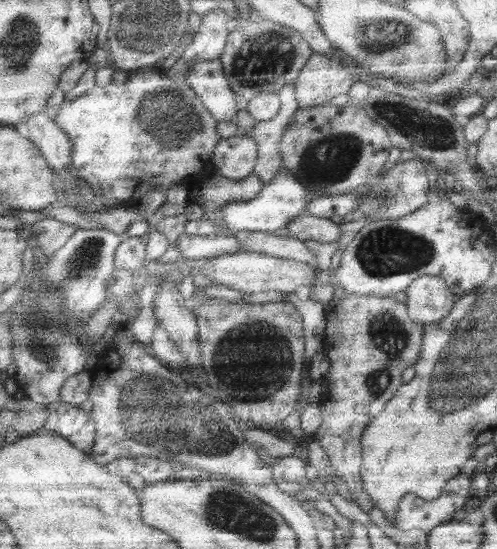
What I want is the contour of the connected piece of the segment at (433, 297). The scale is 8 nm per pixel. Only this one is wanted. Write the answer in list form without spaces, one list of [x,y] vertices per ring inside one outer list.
[[[428,274],[415,278],[405,290],[406,308],[410,319],[418,324],[432,324],[444,319],[454,307],[458,296],[448,290],[445,280]]]

